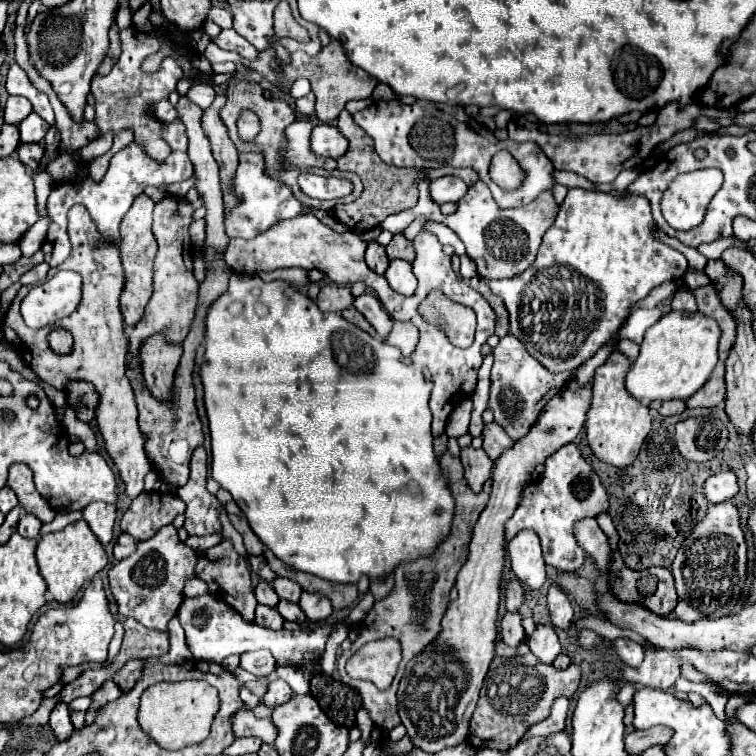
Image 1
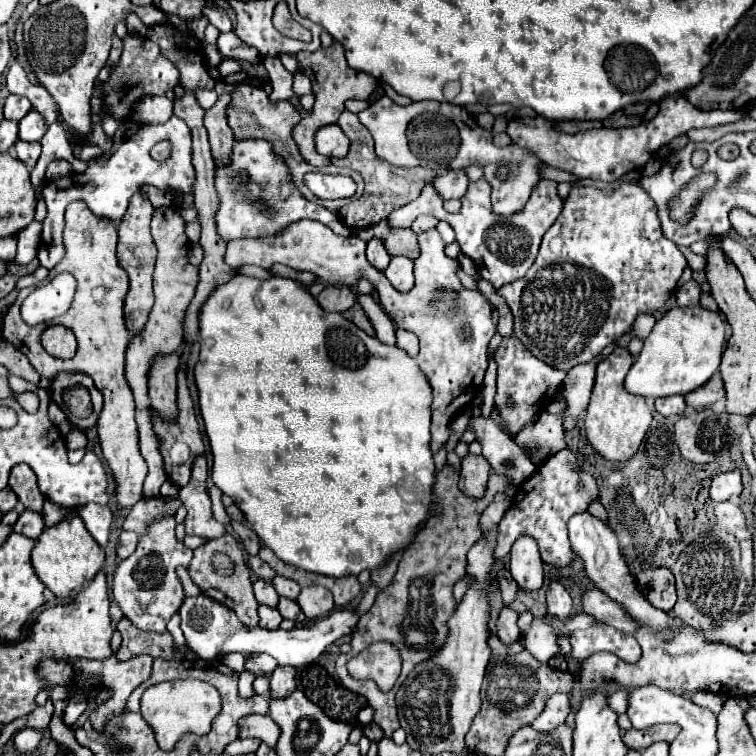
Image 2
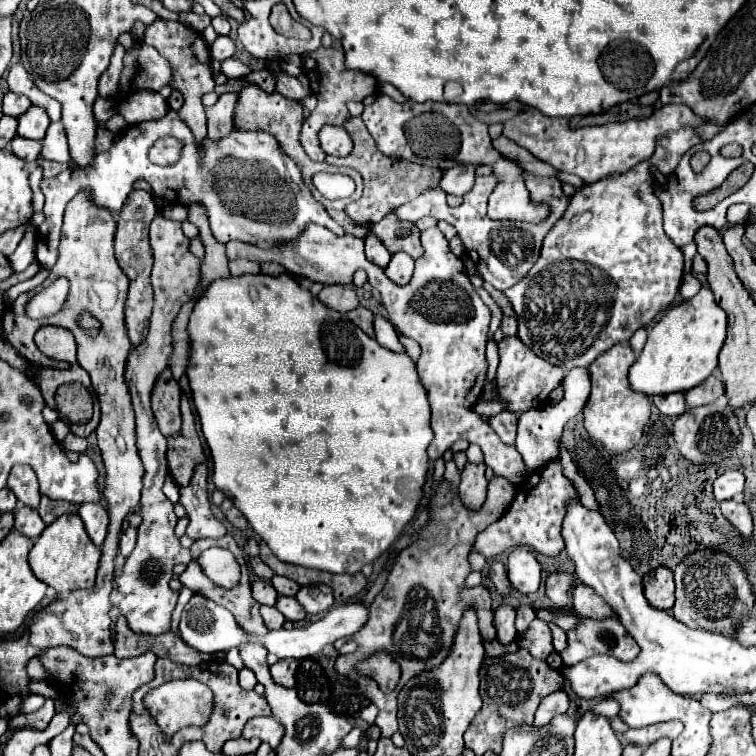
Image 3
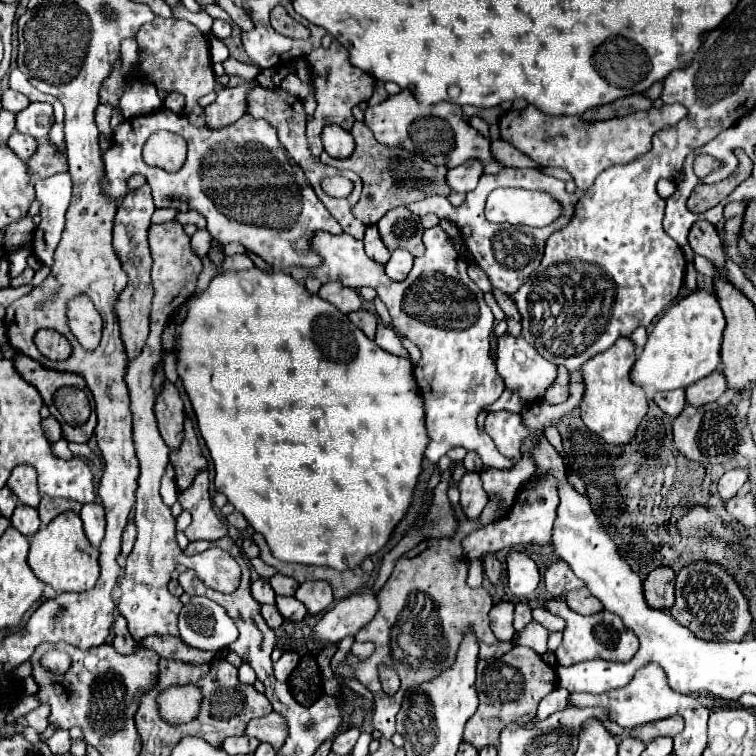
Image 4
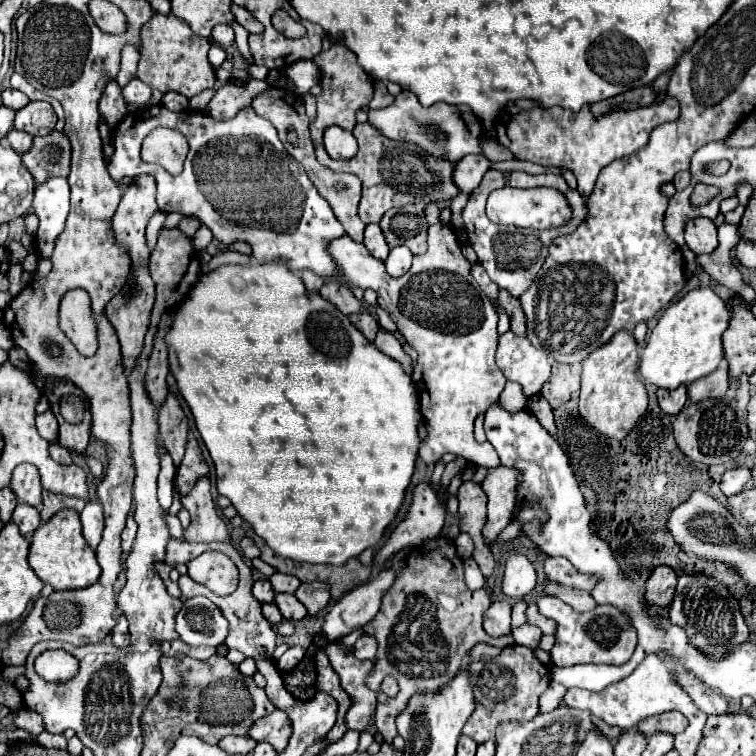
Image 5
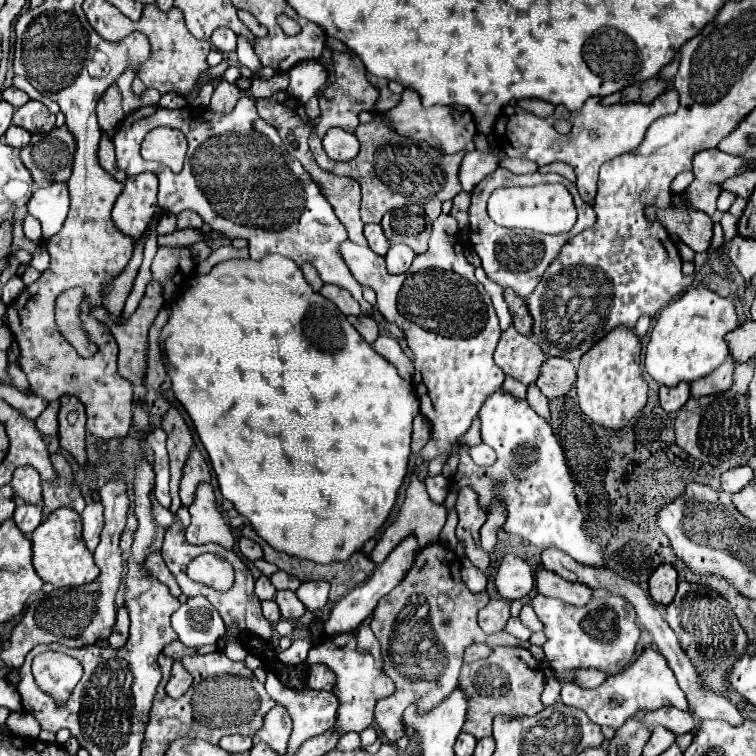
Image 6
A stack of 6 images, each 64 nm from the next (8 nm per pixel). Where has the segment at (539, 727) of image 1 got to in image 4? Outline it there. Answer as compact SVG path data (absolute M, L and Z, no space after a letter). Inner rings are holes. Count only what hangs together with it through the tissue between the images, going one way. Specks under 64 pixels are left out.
M558 686L558 688L554 688L548 696L544 696L544 698L540 700L536 718L538 718L538 720L546 720L550 714L560 712L560 710L564 710L566 706L568 706L568 690Z

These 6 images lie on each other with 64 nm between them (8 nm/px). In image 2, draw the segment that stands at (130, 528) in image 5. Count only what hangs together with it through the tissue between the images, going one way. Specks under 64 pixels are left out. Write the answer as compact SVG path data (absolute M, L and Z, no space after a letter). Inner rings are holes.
M122 532L120 540L118 540L118 546L116 546L116 554L120 558L128 558L136 550L136 544L138 544L138 534Z

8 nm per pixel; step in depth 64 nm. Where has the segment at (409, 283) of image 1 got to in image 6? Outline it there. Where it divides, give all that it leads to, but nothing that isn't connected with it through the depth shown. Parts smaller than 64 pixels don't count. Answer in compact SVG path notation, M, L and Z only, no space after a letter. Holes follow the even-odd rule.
M396 244L390 246L388 254L386 254L386 268L390 274L402 274L410 268L412 260L414 260L414 252L410 248L404 248L404 244Z

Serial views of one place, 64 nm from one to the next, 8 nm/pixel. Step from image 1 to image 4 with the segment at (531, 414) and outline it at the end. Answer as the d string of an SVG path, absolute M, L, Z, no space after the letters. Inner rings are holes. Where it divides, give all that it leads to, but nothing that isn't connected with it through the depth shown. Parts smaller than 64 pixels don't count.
M504 334L502 338L498 338L498 362L496 362L496 370L502 376L504 384L508 390L518 392L522 404L532 404L542 402L546 388L556 380L556 366L550 364L546 358L542 358L534 346L530 346L522 336L510 336Z

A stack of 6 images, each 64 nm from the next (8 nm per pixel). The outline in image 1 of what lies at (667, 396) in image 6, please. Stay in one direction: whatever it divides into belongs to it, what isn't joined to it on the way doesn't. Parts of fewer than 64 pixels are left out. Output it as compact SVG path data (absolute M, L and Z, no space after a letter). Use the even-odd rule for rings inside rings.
M668 400L668 402L652 402L650 408L656 408L662 416L680 416L686 410L686 404L682 400Z

